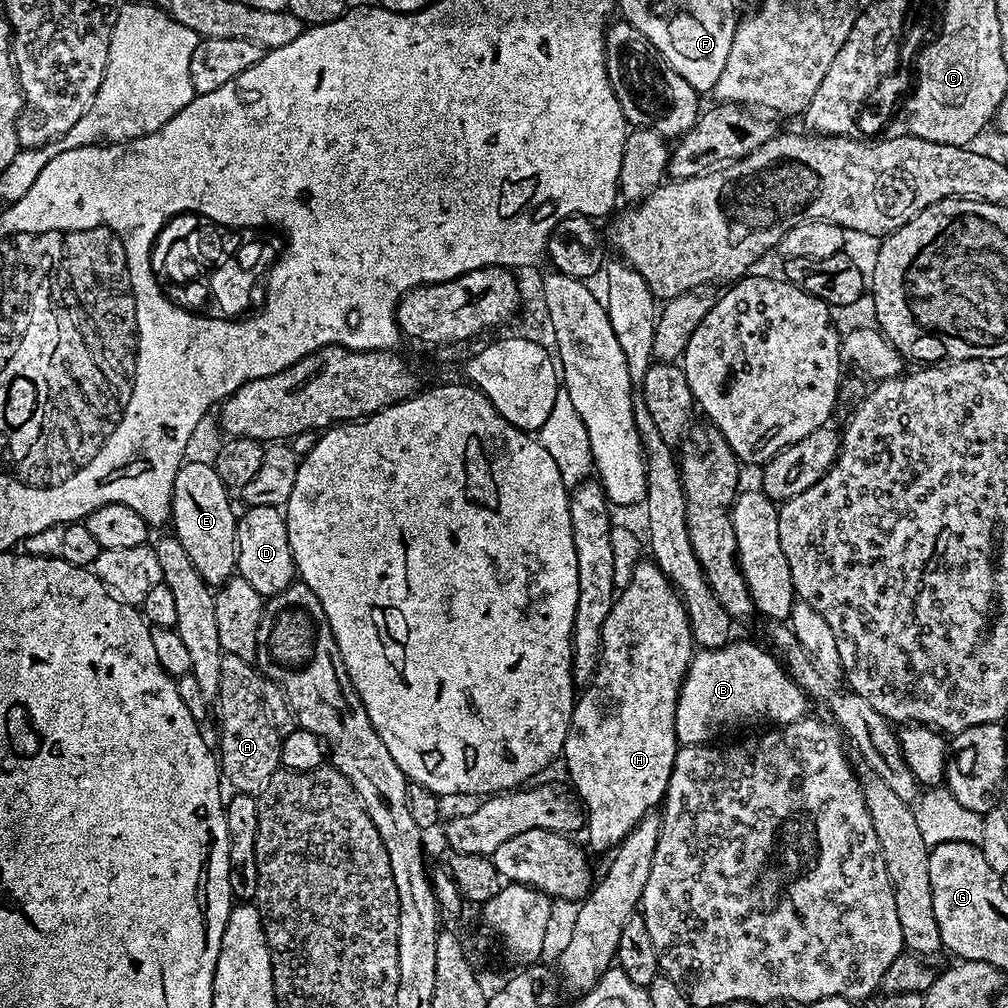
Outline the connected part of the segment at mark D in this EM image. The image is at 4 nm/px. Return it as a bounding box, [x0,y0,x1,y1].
[236,506,298,598]

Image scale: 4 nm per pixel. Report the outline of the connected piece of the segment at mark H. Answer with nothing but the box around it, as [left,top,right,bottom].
[562,559,694,852]

